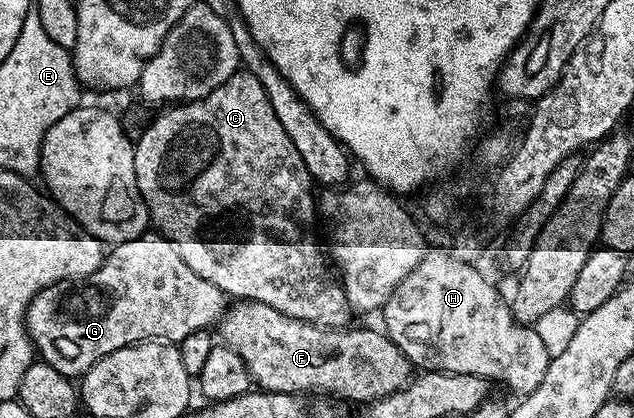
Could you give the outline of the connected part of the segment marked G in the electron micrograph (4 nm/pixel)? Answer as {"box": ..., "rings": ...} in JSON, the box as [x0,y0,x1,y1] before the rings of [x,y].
{"box":[24,234,229,378],"rings":[[[145,234],[115,245],[105,255],[102,266],[83,280],[43,288],[30,302],[24,324],[33,349],[43,363],[54,366],[58,374],[80,378],[90,370],[90,366],[94,366],[94,362],[106,358],[106,354],[114,354],[114,350],[145,342],[178,342],[186,338],[186,334],[207,329],[211,320],[212,323],[219,321],[229,303],[229,297],[218,290],[218,286],[194,274],[194,270],[182,262],[182,254],[178,254],[165,236]]]}

